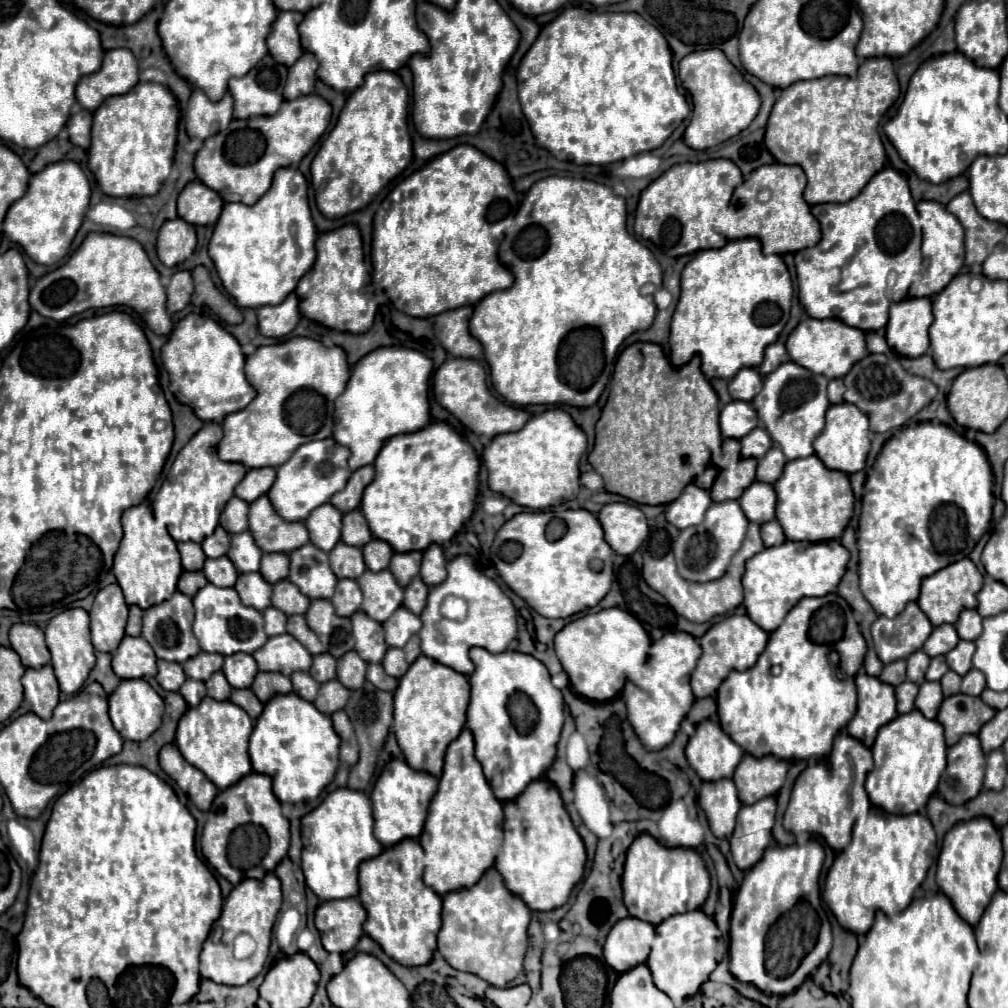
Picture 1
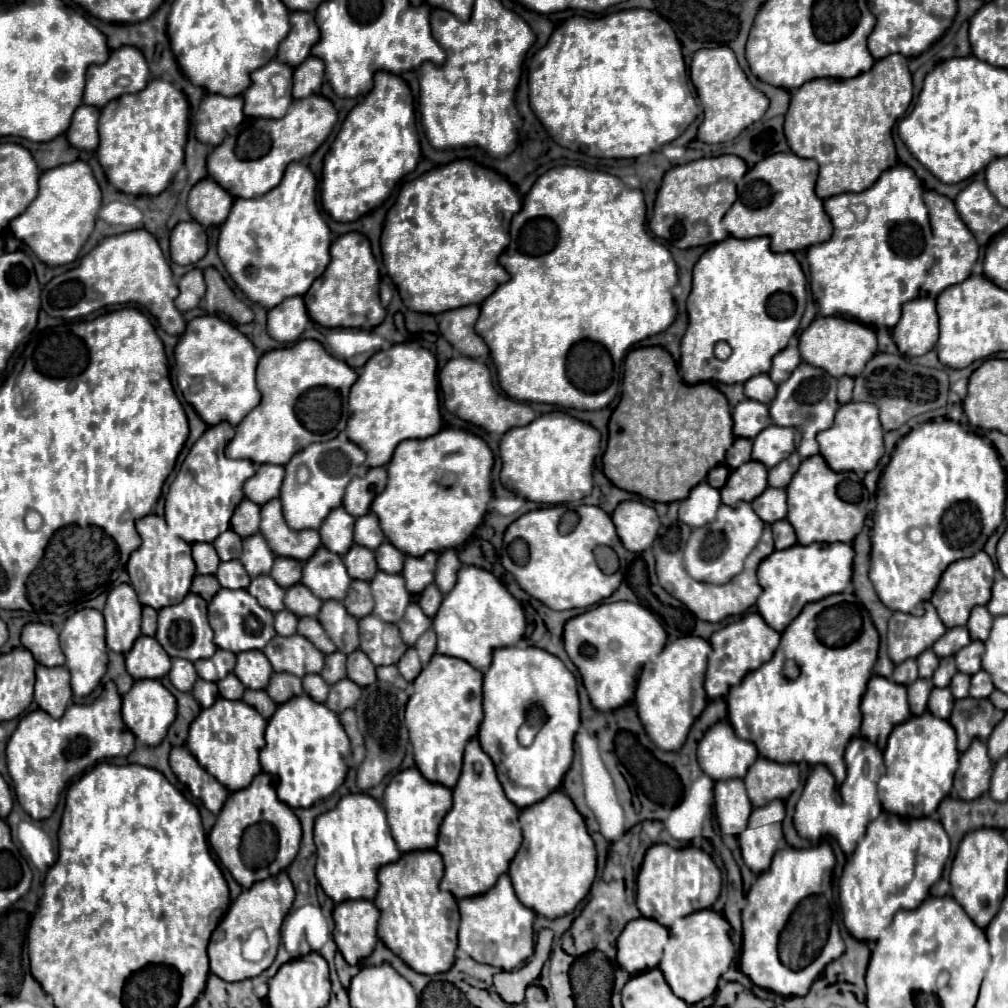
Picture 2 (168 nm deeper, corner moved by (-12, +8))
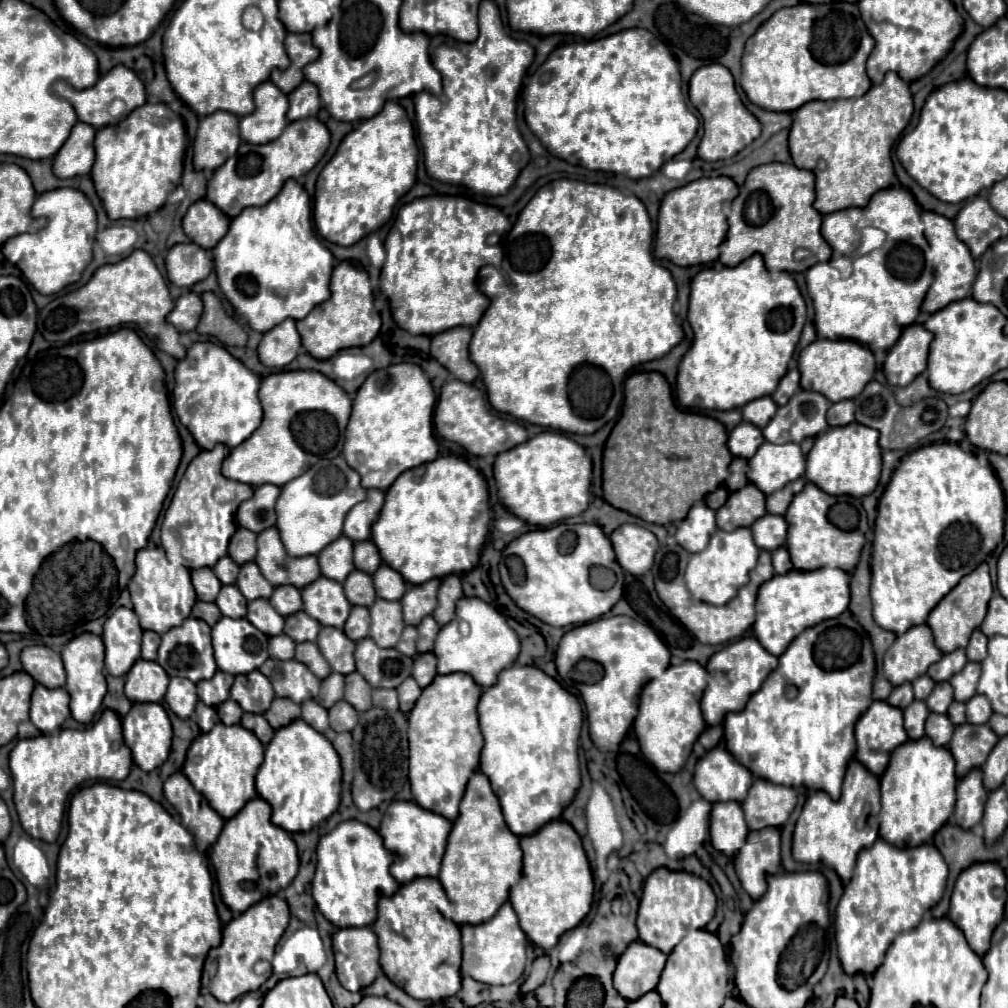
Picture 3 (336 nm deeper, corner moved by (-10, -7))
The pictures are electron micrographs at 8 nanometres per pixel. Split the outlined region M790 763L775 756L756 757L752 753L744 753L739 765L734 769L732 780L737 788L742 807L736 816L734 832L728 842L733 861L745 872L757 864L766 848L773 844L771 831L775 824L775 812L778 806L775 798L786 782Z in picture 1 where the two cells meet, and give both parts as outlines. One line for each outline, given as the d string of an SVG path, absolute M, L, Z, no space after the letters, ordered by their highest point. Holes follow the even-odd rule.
M744 753L732 776L742 805L776 796L786 782L790 763L775 756L756 757Z
M767 796L755 804L744 804L736 816L734 832L728 842L733 861L745 872L757 864L766 848L773 844L771 831L778 806L776 797Z

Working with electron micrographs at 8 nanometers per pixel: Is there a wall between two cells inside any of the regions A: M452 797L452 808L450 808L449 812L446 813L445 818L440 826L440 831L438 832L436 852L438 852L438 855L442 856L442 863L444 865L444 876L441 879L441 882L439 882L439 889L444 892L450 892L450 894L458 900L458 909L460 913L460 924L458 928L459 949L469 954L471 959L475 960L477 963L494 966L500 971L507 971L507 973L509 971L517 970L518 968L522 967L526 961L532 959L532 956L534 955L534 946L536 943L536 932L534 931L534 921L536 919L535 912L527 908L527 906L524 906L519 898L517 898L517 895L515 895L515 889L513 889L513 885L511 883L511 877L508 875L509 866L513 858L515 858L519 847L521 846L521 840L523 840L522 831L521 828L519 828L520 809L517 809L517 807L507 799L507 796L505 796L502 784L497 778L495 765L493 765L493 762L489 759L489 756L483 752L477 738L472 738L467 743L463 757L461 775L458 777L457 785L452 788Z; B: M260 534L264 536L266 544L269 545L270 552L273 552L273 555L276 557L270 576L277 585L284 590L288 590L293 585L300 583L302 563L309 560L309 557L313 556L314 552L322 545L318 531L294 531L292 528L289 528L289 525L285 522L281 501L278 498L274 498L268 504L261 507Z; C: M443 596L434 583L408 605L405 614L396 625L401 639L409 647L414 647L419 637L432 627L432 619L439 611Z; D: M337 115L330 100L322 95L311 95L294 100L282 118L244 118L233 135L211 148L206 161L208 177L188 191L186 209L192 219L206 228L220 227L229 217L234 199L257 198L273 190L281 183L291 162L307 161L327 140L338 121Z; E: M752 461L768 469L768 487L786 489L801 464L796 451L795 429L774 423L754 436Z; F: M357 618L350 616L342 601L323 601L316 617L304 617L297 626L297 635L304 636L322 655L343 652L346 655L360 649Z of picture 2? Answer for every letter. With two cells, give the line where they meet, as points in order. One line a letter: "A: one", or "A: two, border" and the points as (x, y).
A: two, border (507, 873), (503, 873), (487, 891), (458, 901)
B: two, border (276, 557), (291, 557), (302, 562)
C: two, border (414, 598), (415, 603), (431, 619)
D: two, border (208, 177), (218, 183), (234, 198)
E: two, border (795, 451), (781, 460), (768, 469)
F: two, border (316, 617), (316, 620), (337, 650)

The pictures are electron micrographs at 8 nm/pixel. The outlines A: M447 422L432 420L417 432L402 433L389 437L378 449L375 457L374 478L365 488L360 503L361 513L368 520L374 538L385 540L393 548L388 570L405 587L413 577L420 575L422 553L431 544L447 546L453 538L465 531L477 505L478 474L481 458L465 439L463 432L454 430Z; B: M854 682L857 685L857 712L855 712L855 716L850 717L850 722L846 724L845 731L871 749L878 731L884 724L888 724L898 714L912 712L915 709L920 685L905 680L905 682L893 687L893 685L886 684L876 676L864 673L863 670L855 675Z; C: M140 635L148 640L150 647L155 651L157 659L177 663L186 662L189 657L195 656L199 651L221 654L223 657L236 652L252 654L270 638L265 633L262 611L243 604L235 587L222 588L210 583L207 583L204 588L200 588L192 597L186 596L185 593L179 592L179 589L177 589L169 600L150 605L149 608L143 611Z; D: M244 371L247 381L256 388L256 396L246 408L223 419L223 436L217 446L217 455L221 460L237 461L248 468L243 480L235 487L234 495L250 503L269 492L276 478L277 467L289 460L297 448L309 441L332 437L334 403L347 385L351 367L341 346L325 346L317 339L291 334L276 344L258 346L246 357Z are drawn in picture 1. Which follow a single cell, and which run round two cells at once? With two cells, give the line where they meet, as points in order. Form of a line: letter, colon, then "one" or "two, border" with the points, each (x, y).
A: two, border (394, 552), (406, 549), (418, 549), (422, 552)
B: two, border (894, 686), (895, 709), (898, 713)
C: two, border (192, 597), (193, 620), (191, 629), (201, 650)
D: two, border (248, 469), (265, 465), (270, 465), (275, 469)

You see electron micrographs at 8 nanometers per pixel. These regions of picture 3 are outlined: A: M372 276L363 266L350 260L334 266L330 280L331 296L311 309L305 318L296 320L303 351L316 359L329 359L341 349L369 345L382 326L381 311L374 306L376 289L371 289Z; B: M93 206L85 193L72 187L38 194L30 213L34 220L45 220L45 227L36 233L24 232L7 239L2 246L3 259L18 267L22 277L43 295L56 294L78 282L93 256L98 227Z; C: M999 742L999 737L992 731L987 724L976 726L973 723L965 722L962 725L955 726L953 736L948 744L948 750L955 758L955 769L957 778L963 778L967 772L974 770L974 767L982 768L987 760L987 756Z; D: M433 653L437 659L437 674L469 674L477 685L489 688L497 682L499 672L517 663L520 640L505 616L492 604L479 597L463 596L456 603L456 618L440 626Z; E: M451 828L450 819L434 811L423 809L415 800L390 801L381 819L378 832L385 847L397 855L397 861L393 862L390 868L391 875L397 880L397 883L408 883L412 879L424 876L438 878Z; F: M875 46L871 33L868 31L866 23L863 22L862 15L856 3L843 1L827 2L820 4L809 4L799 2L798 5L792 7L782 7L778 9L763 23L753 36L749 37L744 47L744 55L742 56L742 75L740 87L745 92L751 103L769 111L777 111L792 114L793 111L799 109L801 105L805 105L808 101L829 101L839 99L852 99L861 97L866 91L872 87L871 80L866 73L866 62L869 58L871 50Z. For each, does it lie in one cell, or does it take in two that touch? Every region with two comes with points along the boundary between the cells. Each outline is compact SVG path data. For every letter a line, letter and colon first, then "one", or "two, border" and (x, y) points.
A: one
B: one
C: one
D: one
E: one
F: one

